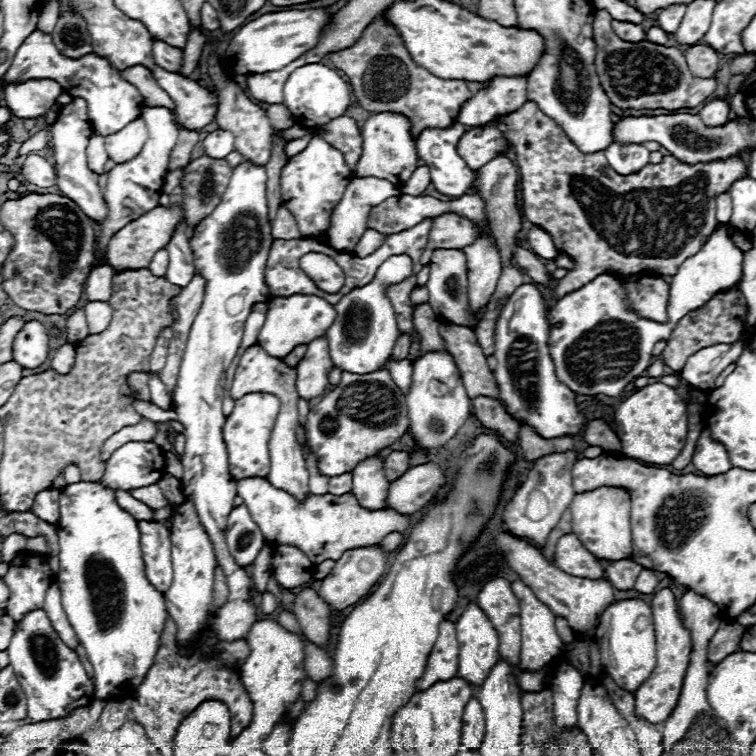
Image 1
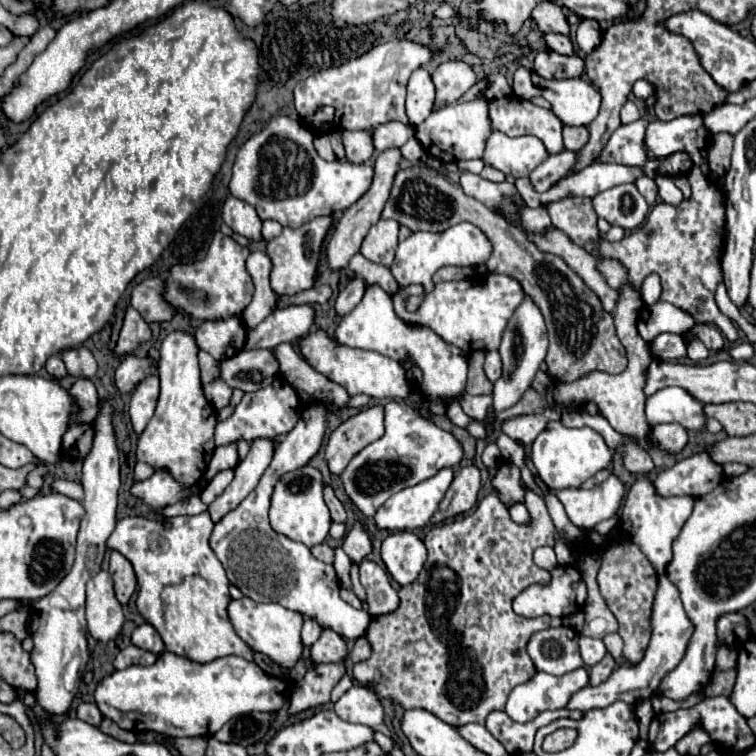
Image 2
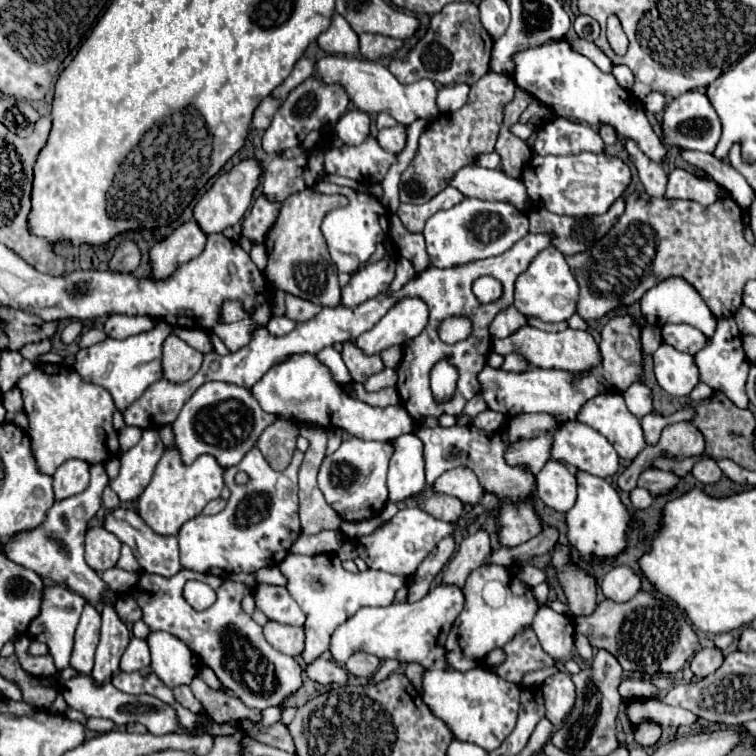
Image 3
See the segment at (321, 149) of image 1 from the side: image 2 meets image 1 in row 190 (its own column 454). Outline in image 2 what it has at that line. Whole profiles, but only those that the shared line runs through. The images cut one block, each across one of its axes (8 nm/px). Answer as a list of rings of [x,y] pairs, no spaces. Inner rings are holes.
[[[492,272],[460,282],[438,282],[434,284],[432,292],[426,292],[422,286],[406,286],[392,296],[394,310],[404,322],[432,328],[438,336],[462,348],[466,354],[476,350],[498,350],[504,326],[508,324],[512,310],[516,310],[524,298],[526,292],[522,290],[520,282],[516,282],[516,278]],[[408,296],[422,296],[422,304],[416,312],[406,310]]]

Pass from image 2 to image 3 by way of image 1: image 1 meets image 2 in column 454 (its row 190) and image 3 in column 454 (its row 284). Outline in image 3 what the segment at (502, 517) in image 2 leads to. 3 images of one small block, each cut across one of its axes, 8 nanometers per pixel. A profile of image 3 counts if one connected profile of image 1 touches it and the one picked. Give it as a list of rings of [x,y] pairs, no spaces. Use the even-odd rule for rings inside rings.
[[[478,530],[478,532],[466,536],[460,542],[458,552],[448,562],[442,582],[464,586],[468,574],[472,570],[476,570],[478,566],[485,564],[490,550],[492,550],[490,548],[490,536],[486,530]]]

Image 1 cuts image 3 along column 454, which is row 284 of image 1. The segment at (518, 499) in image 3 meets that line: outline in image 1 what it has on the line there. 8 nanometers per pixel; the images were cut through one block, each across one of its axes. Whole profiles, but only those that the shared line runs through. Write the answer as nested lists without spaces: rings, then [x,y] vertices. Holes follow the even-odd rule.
[[[434,250],[432,258],[430,258],[430,278],[426,282],[426,288],[430,292],[430,300],[428,304],[432,306],[432,310],[446,318],[448,322],[454,322],[458,326],[468,326],[472,328],[476,324],[476,318],[472,318],[466,312],[466,302],[468,302],[468,262],[466,262],[466,254],[462,250]]]

